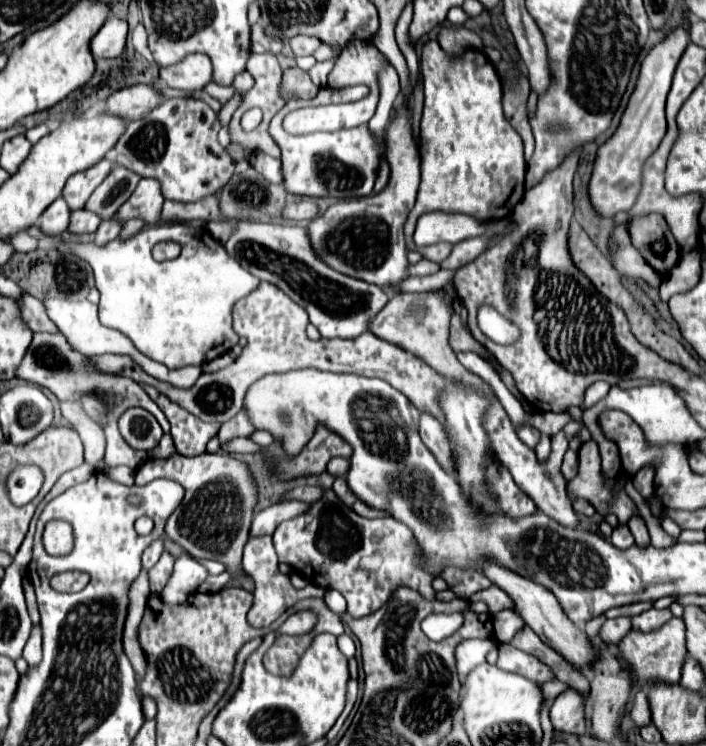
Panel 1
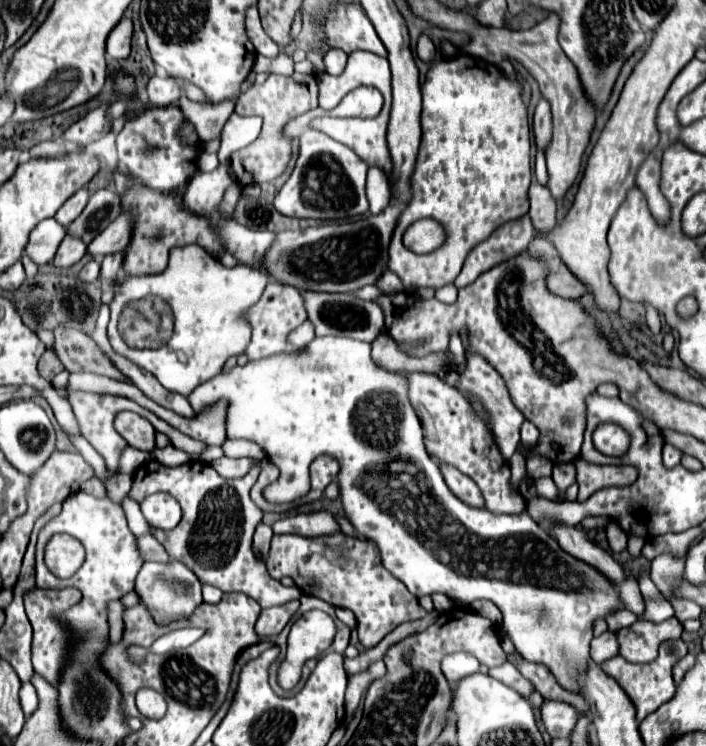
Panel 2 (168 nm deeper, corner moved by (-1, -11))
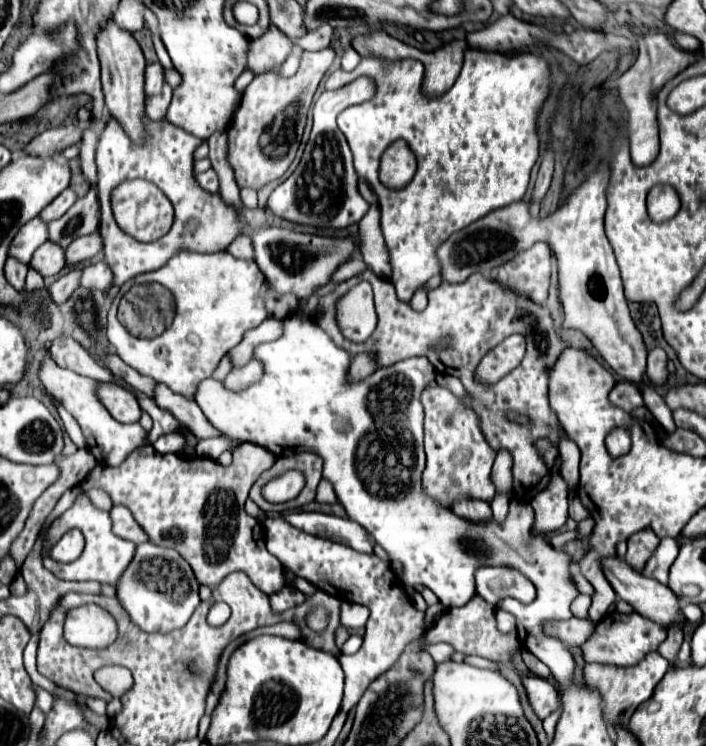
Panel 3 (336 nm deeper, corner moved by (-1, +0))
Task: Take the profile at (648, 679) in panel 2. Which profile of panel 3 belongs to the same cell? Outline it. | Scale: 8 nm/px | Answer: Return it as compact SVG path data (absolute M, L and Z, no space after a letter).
M648 653L640 663L636 663L634 667L612 667L612 665L584 665L582 669L582 683L588 689L596 689L602 697L602 705L604 705L604 721L614 725L628 725L632 713L636 711L636 707L650 699L656 683L664 677L664 673L668 671L668 661L660 655L660 653Z

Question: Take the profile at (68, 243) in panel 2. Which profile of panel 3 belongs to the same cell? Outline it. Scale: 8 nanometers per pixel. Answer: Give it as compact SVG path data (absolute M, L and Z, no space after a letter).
M46 241L34 251L34 257L28 263L32 269L36 269L42 277L56 275L64 269L64 249L58 247L56 243Z

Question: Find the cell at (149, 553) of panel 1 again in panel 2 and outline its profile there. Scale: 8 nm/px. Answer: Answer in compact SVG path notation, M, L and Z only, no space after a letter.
M146 562L136 578L136 592L140 600L148 606L154 620L158 620L160 624L168 624L178 618L188 618L194 612L194 608L202 604L200 588L202 584L196 578L196 574L182 562L168 562L168 564Z

